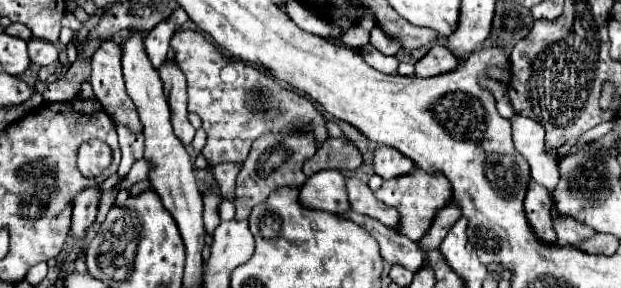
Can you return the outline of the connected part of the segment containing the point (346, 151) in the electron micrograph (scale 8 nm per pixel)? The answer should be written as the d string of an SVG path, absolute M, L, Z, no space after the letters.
M328 139L312 159L304 163L304 175L310 177L322 169L340 169L340 171L354 171L362 165L362 155L358 149L348 141Z

